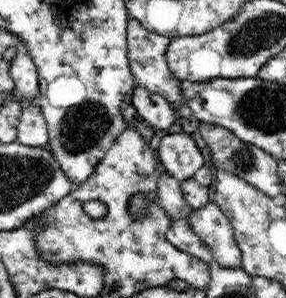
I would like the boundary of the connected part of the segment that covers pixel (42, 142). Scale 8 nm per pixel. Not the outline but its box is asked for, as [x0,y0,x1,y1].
[16,105,48,148]

